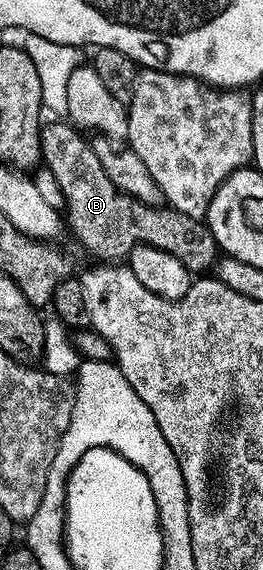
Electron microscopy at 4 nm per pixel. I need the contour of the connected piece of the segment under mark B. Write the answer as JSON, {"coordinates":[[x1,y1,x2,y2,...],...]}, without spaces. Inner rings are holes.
{"coordinates":[[71,122,48,123,41,128,41,158,53,171,64,195,66,219,72,222,72,231,97,255,100,261,124,261,140,243,162,249,193,273,204,273,218,259,216,239,208,230,207,222,186,217,167,205,151,207,126,193,122,193,106,177,106,169,92,151,92,144]]}

